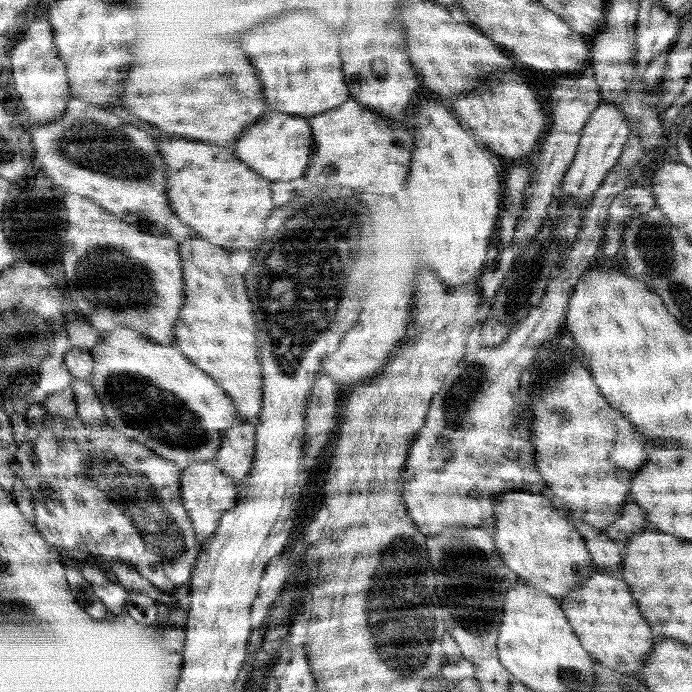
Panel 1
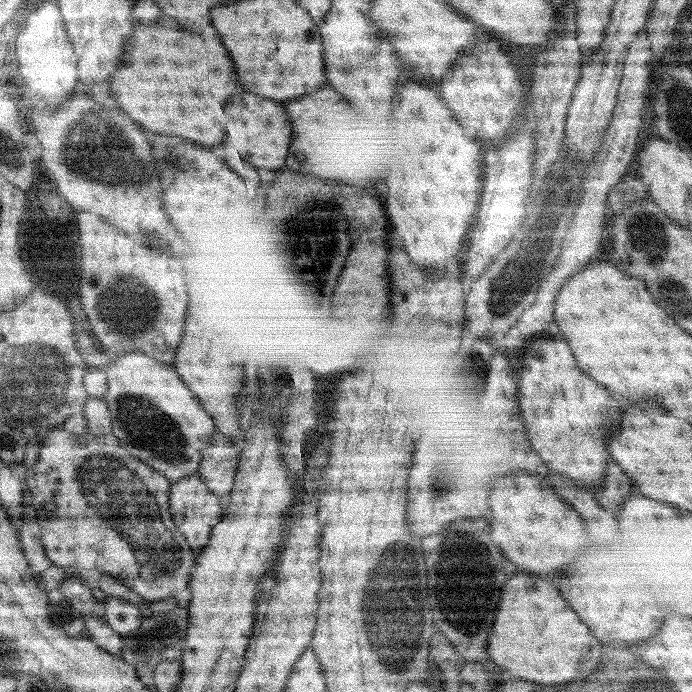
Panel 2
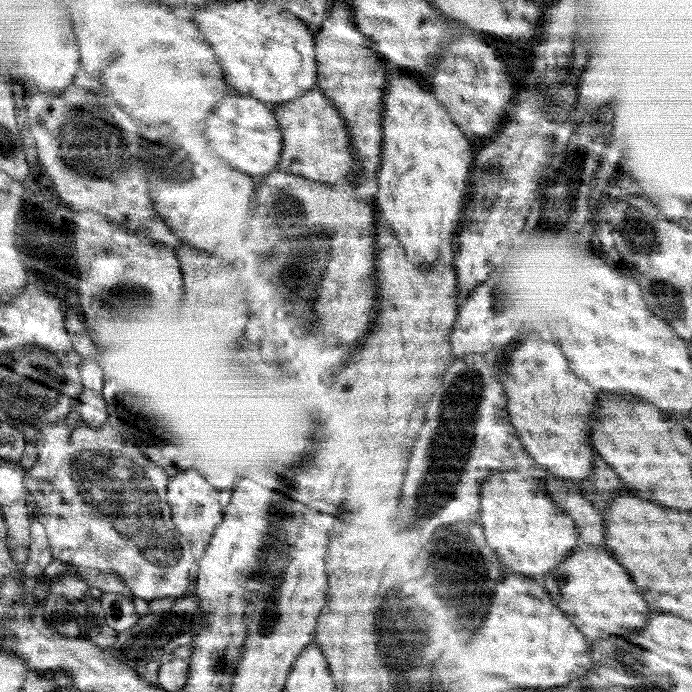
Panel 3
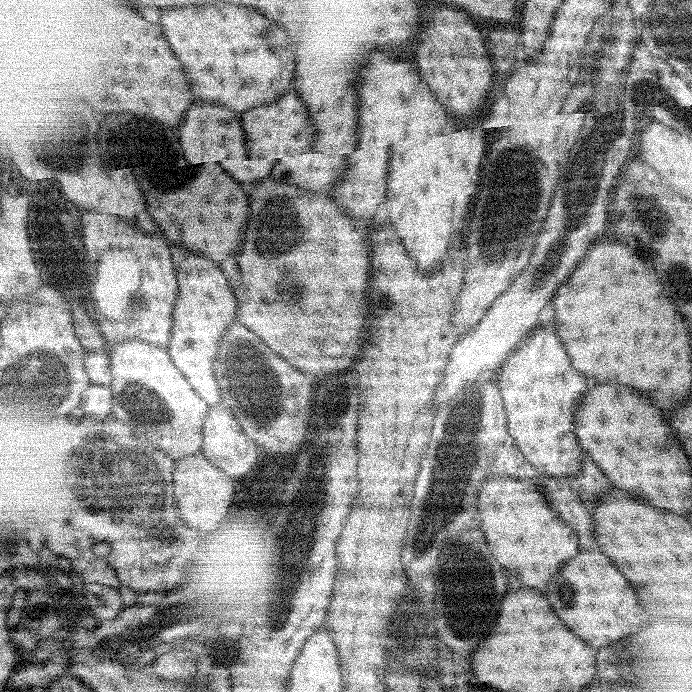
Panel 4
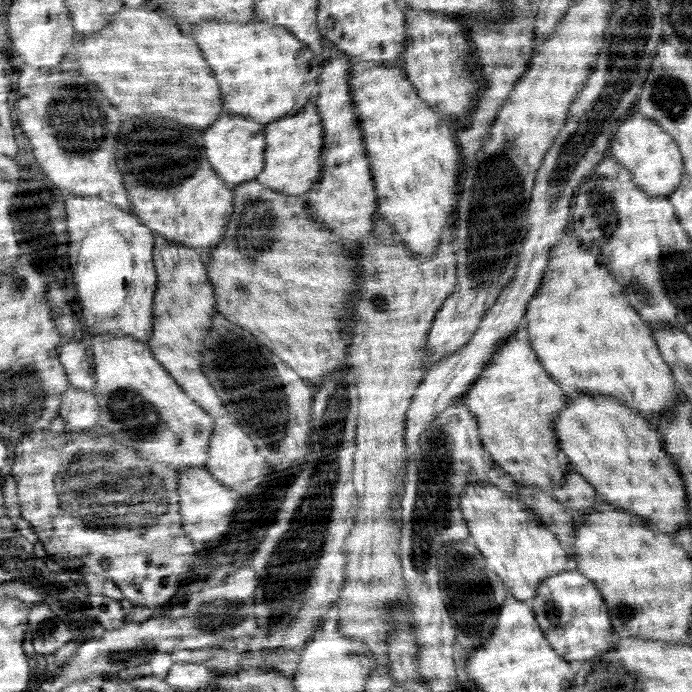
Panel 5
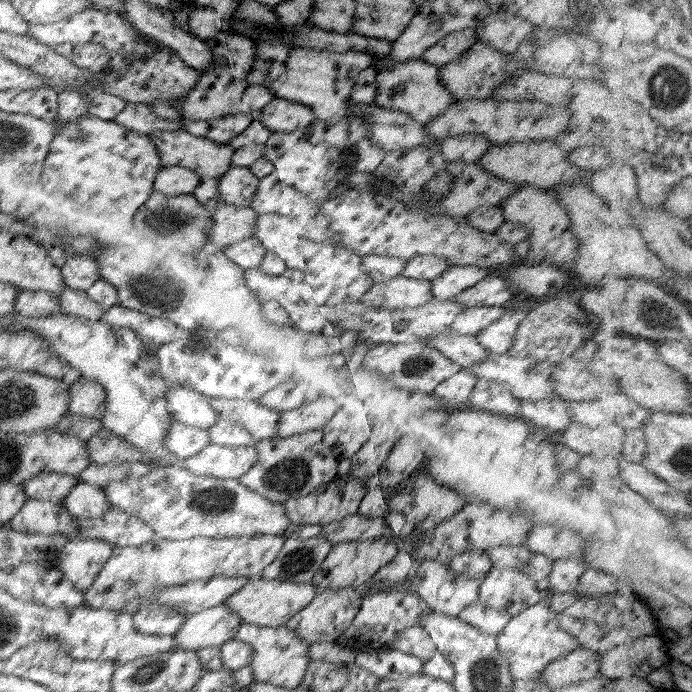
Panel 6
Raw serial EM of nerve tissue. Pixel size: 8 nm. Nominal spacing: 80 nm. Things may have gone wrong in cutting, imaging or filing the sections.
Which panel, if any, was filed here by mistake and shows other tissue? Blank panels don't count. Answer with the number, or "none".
6

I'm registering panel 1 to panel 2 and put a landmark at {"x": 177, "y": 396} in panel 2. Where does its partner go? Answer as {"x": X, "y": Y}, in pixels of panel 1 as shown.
{"x": 175, "y": 374}

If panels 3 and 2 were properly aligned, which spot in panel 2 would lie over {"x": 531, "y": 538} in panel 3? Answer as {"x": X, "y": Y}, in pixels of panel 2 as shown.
{"x": 533, "y": 534}

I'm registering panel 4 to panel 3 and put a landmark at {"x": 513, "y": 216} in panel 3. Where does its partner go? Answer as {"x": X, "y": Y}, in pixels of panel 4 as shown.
{"x": 533, "y": 213}

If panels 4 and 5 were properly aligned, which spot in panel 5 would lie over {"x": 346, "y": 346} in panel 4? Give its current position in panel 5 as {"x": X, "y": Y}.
{"x": 341, "y": 351}

